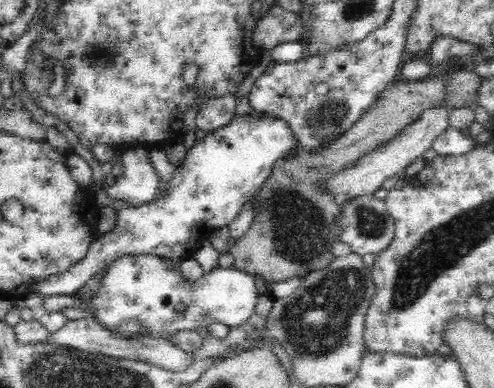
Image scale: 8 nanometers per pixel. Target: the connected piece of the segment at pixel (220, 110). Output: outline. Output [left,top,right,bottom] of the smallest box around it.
[195,93,236,133]

